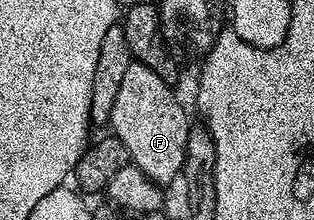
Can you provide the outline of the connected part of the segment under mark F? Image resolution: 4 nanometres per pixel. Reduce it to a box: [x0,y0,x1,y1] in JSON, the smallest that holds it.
[108,60,191,187]

